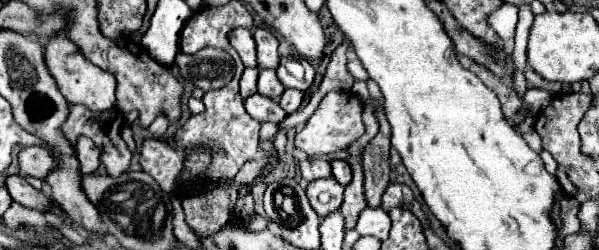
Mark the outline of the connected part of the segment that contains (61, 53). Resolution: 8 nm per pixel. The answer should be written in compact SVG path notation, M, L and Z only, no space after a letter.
M54 36L46 48L44 48L44 58L48 64L50 74L56 78L60 94L70 102L70 104L80 104L86 106L88 110L94 112L102 112L102 110L110 110L116 106L116 78L94 66L92 62L88 62L72 42L68 42L68 38L64 36Z

